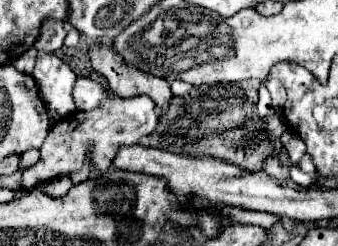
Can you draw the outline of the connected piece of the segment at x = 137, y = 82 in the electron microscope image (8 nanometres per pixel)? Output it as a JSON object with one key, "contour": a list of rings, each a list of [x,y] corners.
{"contour":[[[91,44],[89,60],[93,70],[107,78],[111,92],[121,98],[147,94],[157,106],[163,106],[171,100],[171,88],[167,80],[145,74],[143,70],[133,70],[133,66],[125,66],[121,56],[115,54],[113,44]]]}

